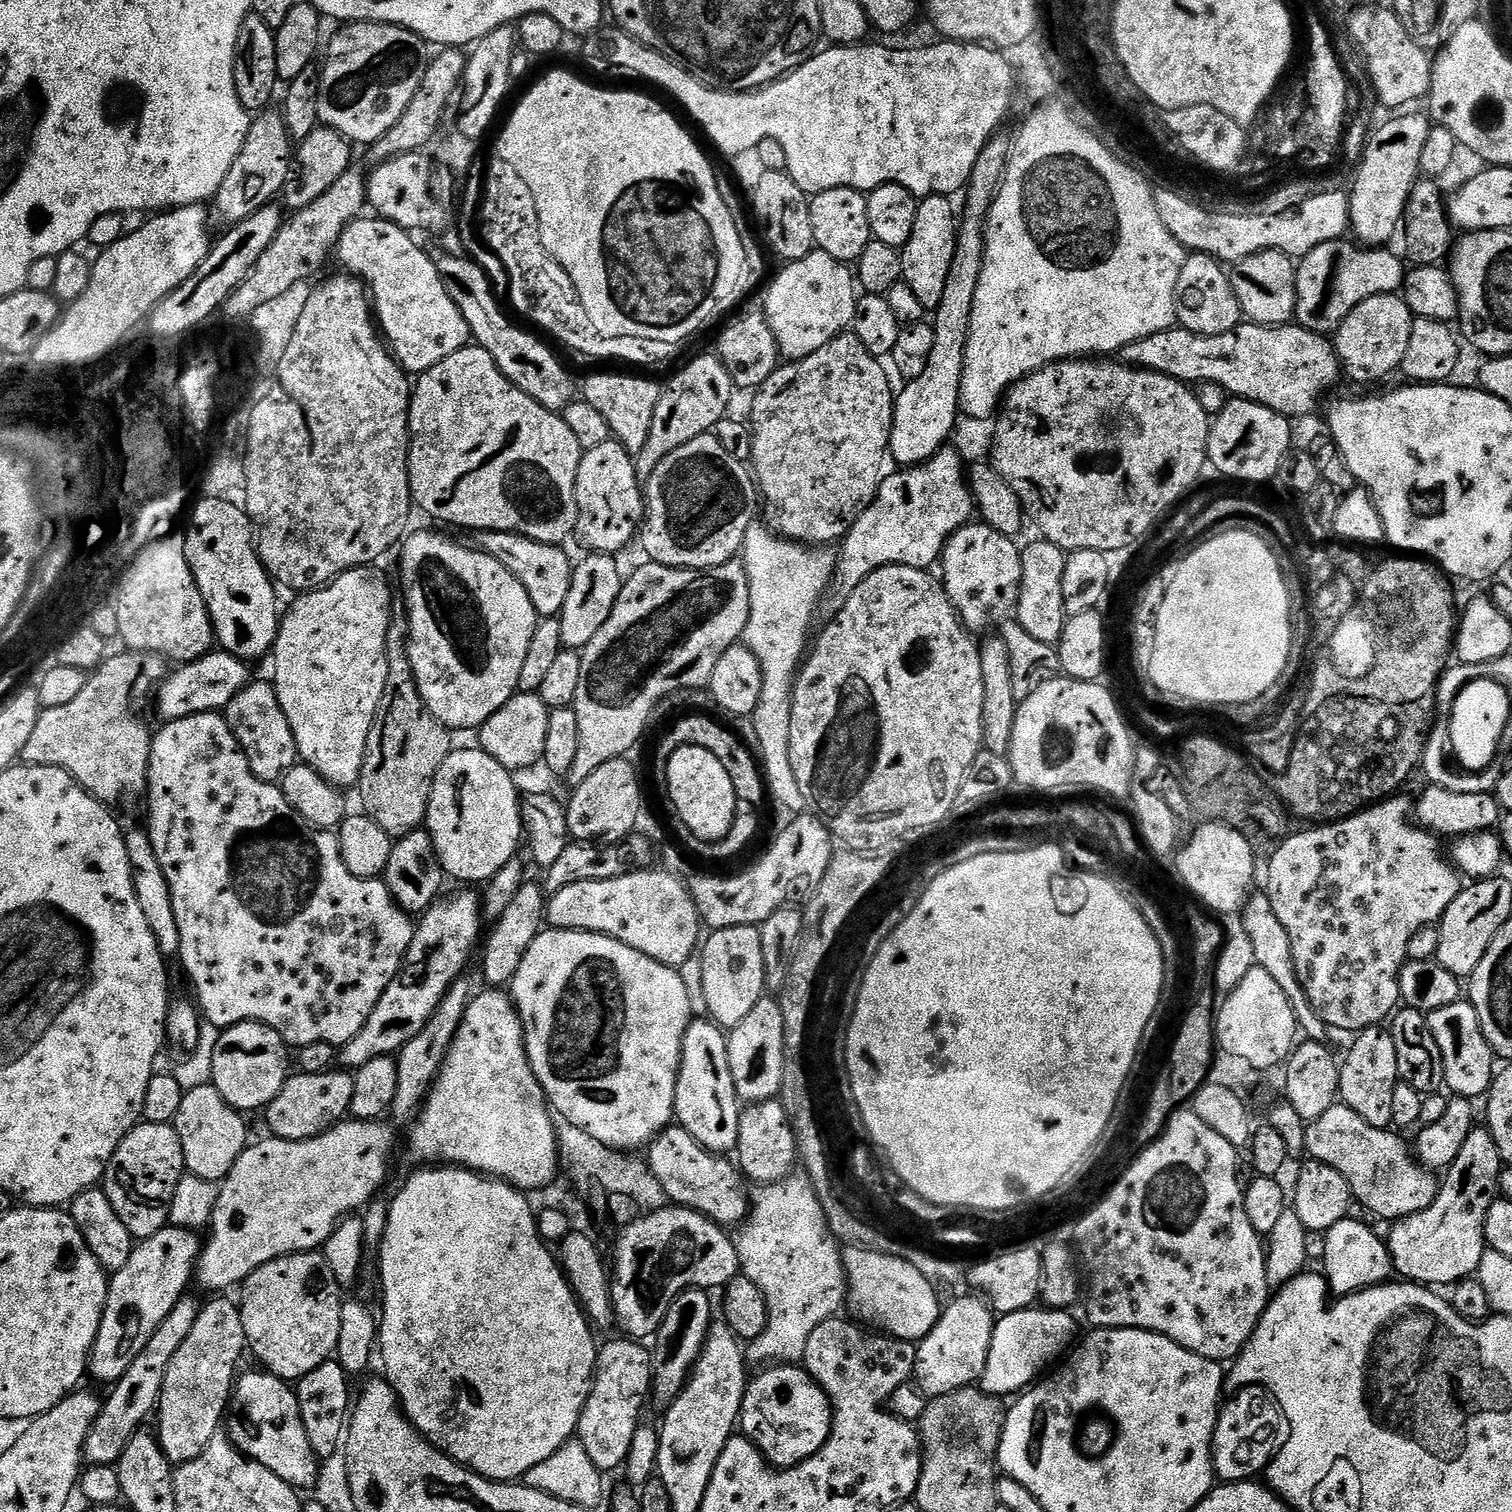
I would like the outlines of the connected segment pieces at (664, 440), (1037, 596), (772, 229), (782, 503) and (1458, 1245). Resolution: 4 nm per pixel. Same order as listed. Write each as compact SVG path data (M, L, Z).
M715 354L694 357L668 385L665 383L660 389L658 406L654 406L654 422L650 422L646 446L642 446L642 450L634 456L637 478L647 482L666 454L674 454L678 446L686 446L686 442L694 438L709 435L718 421L729 415L732 392L734 385L730 374Z
M1035 538L1027 545L1023 545L1020 557L1022 558L1022 582L1014 618L1038 642L1059 645L1066 613L1062 602L1062 574L1066 571L1068 553L1064 549L1054 546L1054 542L1043 538Z
M761 171L759 175L752 188L752 200L750 196L750 212L759 235L760 232L764 235L769 250L774 255L781 256L781 261L806 258L806 254L813 252L816 243L814 228L810 226L809 193L804 192L802 186L798 186L798 182L794 182L787 171Z
M845 334L834 337L830 342L826 342L826 346L822 346L822 350L814 350L814 354L810 354L806 358L781 363L774 370L774 374L770 374L770 378L766 378L766 382L762 382L762 386L755 389L753 396L756 397L752 400L752 420L750 419L752 430L750 468L754 473L754 484L762 500L764 496L763 523L767 524L777 537L795 540L797 544L809 546L835 545L843 540L844 535L854 526L857 518L872 504L872 499L876 497L876 492L880 488L882 473L885 471L885 469L883 470L884 456L886 460L889 455L888 439L892 429L894 403L894 387L892 388L892 384L888 381L888 376L880 364L883 363L877 357L872 356L870 350L866 350L866 346L862 346L862 342L858 342L856 336Z
M1487 1127L1473 1128L1470 1138L1466 1138L1466 1143L1462 1146L1458 1158L1454 1158L1454 1162L1443 1173L1436 1200L1430 1202L1430 1206L1426 1210L1404 1216L1389 1227L1392 1229L1389 1230L1388 1236L1386 1235L1386 1243L1395 1275L1421 1286L1437 1286L1436 1284L1455 1286L1461 1280L1475 1277L1480 1271L1482 1254L1486 1250L1484 1243L1486 1214L1492 1203L1498 1199L1501 1171L1500 1151Z

